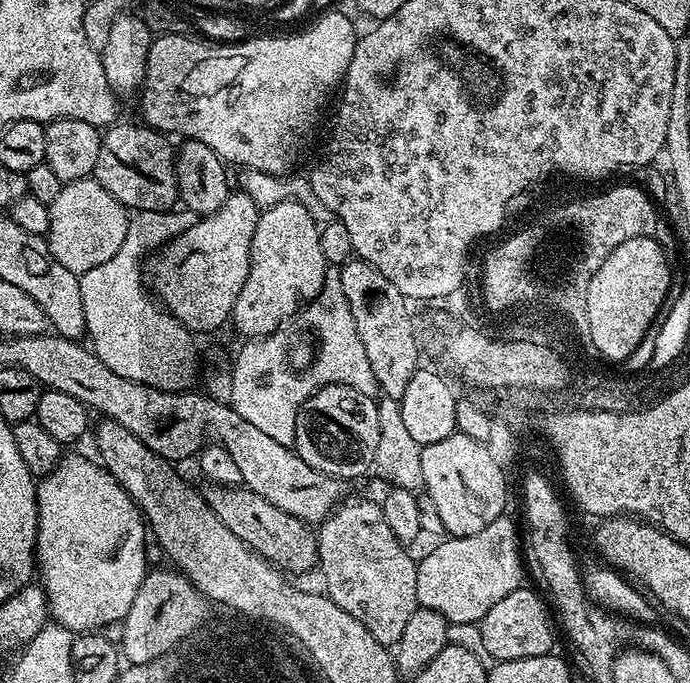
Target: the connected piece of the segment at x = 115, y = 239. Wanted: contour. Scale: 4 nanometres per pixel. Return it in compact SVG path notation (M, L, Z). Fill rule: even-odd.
M94 178L82 180L69 180L63 190L54 198L54 202L48 205L50 214L50 226L48 227L48 249L66 270L81 274L99 266L102 262L109 261L119 251L122 242L125 241L129 209L118 203L108 190L102 190L102 186Z

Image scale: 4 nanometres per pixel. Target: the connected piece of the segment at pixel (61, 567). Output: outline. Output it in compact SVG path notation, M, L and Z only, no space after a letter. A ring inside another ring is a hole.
M61 455L58 463L42 477L36 485L36 505L38 506L38 530L36 531L36 572L38 583L44 589L48 599L48 610L51 619L62 625L73 634L88 634L99 630L108 622L124 619L130 606L133 605L134 596L142 586L146 573L140 569L140 564L146 559L144 553L144 532L146 536L146 521L137 506L130 498L127 490L111 476L95 459L87 460L84 456Z

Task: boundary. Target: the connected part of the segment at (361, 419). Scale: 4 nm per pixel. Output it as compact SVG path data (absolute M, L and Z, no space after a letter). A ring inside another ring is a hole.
M325 384L300 408L294 450L306 466L335 476L341 482L349 482L372 468L374 450L378 450L379 409L373 397L350 386Z

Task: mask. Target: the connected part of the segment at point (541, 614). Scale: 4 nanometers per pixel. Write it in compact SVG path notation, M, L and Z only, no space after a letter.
M522 586L506 594L502 602L494 602L494 606L486 610L486 614L478 622L480 644L484 647L485 657L493 656L491 659L499 662L518 658L538 658L553 651L552 643L556 640L557 632L554 627L554 616L545 597L541 593L540 596L536 592L531 592L528 586Z

